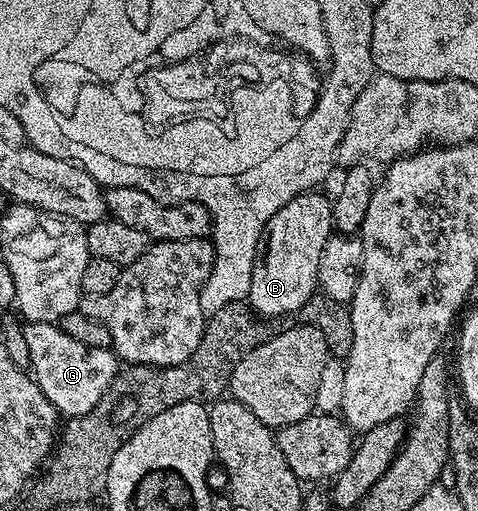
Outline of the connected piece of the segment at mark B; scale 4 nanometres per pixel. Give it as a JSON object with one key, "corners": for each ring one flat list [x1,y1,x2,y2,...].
{"corners":[[322,191,309,193,297,193,293,199,272,219,268,219,264,234,264,248,254,263,252,271,252,283,250,284,250,296,248,304,259,318,286,317,297,314,304,303,314,296,318,289,318,268,320,267,320,251,324,251,324,243,335,232,334,216,332,215,332,201,329,196,325,197]]}

